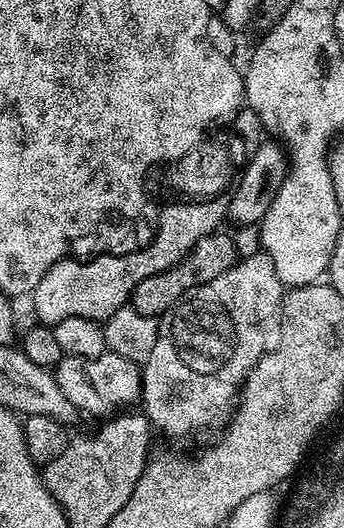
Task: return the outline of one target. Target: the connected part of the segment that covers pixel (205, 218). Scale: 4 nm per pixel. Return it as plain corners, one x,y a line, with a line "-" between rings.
174,202
174,210
163,205
159,214
150,243
140,250
134,250
131,254
99,254
85,260
64,258
61,262
52,264
44,280
36,284
32,295
34,314
38,317
35,319
51,328
60,320
68,320
68,316
84,316
96,323
105,323
118,309
125,307
133,299
134,289
144,280
148,280
148,276
156,276
172,268
200,239
215,233
221,227
218,225
221,222
225,223
228,218
228,215
222,210
222,202
214,202
214,206
182,206

